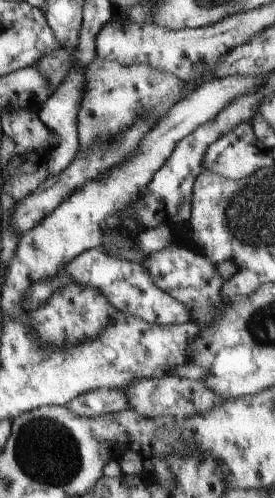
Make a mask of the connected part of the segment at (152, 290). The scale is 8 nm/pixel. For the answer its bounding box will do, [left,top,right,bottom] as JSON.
[25,249,190,325]

